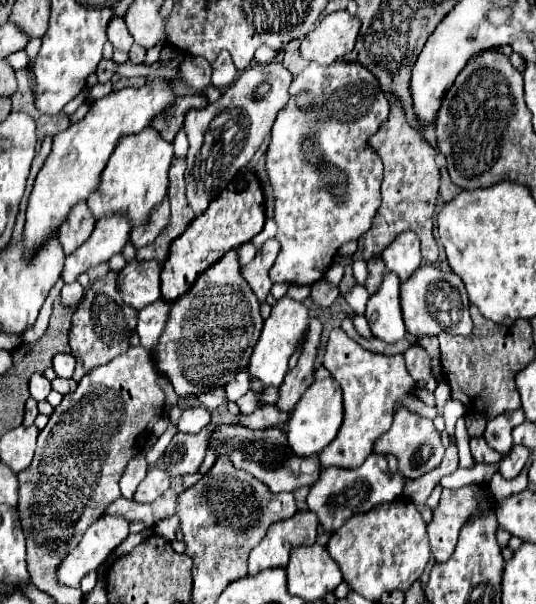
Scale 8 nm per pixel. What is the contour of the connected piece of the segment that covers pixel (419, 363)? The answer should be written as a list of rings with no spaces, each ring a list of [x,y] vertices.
[[[410,347],[406,353],[406,365],[408,365],[408,371],[412,375],[412,379],[420,385],[428,383],[430,375],[432,375],[432,365],[430,365],[430,357],[426,355],[426,351],[422,347]]]

